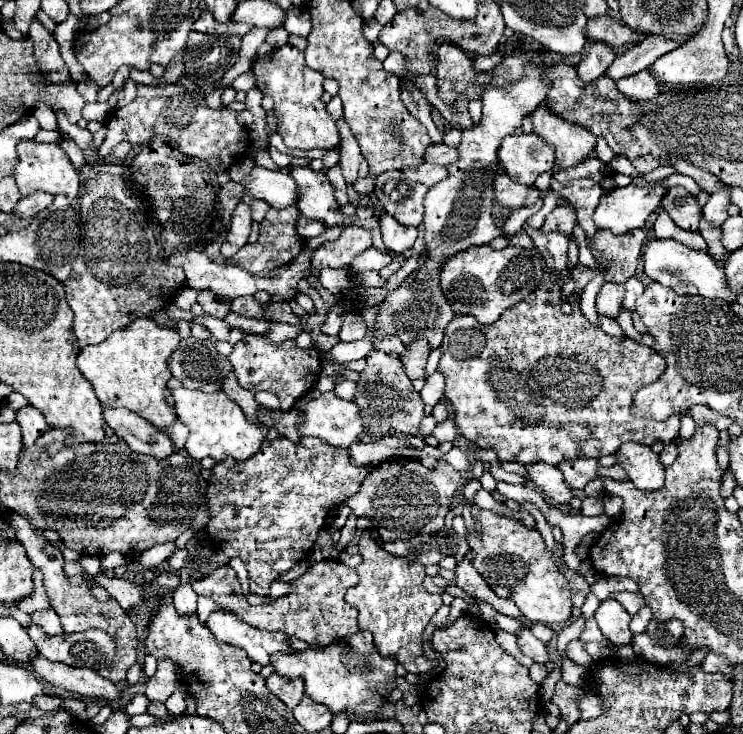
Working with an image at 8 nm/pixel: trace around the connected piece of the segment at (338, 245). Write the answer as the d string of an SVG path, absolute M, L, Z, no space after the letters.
M364 228L344 230L344 234L334 242L324 242L311 257L311 263L316 270L322 268L346 268L354 258L372 246L372 234Z

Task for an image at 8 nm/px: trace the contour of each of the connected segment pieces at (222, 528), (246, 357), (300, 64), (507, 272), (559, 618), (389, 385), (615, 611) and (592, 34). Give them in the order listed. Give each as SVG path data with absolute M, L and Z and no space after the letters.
M278 438L278 440L264 440L264 444L260 446L260 452L256 456L252 456L252 460L244 460L244 462L236 462L232 458L226 458L222 462L216 462L212 466L212 478L208 480L208 488L206 488L206 506L208 506L208 514L210 514L210 520L208 520L208 526L206 526L206 532L208 532L208 538L212 542L218 544L218 548L228 556L228 558L240 558L244 564L246 564L246 570L248 570L248 578L250 578L250 594L256 594L256 596L268 596L270 594L270 584L284 572L288 572L298 560L304 560L308 558L316 538L318 538L318 532L322 528L326 528L326 520L330 518L332 510L340 504L344 504L356 490L358 486L364 482L364 478L368 476L370 472L370 466L354 466L352 464L352 456L350 452L344 452L344 448L332 448L330 444L324 444L324 440L316 440L316 438L300 438L300 442L292 442L288 438Z
M246 334L228 356L238 382L248 390L266 390L278 396L280 410L288 412L300 396L312 390L320 376L320 352L316 348L298 348L294 342L270 344L262 334Z
M286 44L252 64L252 72L256 76L256 88L262 94L272 96L274 112L280 118L278 134L282 136L288 148L298 150L314 150L314 148L338 148L340 134L336 128L336 120L326 112L326 104L322 102L322 82L324 76L304 62L304 52Z
M486 244L472 246L446 260L444 268L440 268L440 288L456 314L468 314L480 324L492 324L506 308L522 302L530 292L534 292L542 274L544 266L534 250L520 246L494 250Z
M480 510L476 514L476 524L480 524L480 532L466 532L466 540L474 552L472 564L490 588L500 598L514 600L526 622L542 622L546 626L568 624L572 616L570 588L566 578L556 568L540 532L532 532L518 520L498 516L490 510Z
M378 350L370 352L366 356L366 362L368 366L356 382L354 402L360 406L360 416L364 416L364 430L368 432L368 436L418 436L418 426L424 416L424 402L420 400L420 394L412 390L412 382L404 374L402 362Z
M604 600L596 614L594 614L600 632L604 634L604 638L608 638L612 644L630 644L632 642L632 632L628 628L630 624L630 614L626 612L626 608L616 602L616 600Z
M610 14L588 18L588 28L584 32L588 38L606 40L616 46L624 46L638 38L626 24L622 24L616 16L610 16Z

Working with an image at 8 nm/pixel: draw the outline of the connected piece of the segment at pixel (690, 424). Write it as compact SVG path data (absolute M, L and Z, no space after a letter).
M682 412L680 416L682 416L680 438L682 438L682 440L690 440L690 438L694 436L694 432L696 432L696 424L694 424L694 420L692 420L692 418L688 418L688 412Z

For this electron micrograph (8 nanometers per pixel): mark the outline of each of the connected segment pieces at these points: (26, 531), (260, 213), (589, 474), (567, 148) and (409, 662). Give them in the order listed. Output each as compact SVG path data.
M10 514L8 524L16 530L16 536L24 542L24 548L28 552L28 558L35 568L40 568L44 574L44 588L48 592L48 598L52 600L52 608L58 612L58 616L62 618L62 626L64 632L72 634L72 632L84 632L88 628L100 628L106 630L114 642L116 642L116 664L118 664L118 676L114 676L114 664L110 668L98 670L102 676L108 676L116 686L128 686L126 684L126 670L136 662L136 648L138 648L138 638L136 638L136 626L132 624L132 620L128 618L128 614L120 608L120 604L112 598L108 602L100 602L90 594L90 588L86 586L86 582L80 576L66 576L64 574L64 557L62 552L58 552L56 548L52 548L40 534L38 530L22 516L18 514Z
M242 196L242 202L246 202L252 208L252 220L260 222L264 218L264 214L270 210L270 206L264 200L252 200L252 196Z
M592 458L564 460L564 464L558 464L558 468L564 474L564 482L568 484L568 488L584 488L590 480L596 478L598 460Z
M544 102L532 112L534 134L542 136L556 148L556 164L562 168L572 168L586 160L596 146L596 136L582 128L556 116Z
M364 530L358 540L358 554L362 556L362 562L356 566L360 580L346 592L346 600L360 612L360 630L372 632L378 652L382 656L394 656L406 672L424 674L432 670L438 662L426 658L422 650L422 632L442 606L442 598L440 594L430 594L424 590L424 566L420 562L410 562L408 558L388 554L368 530Z

